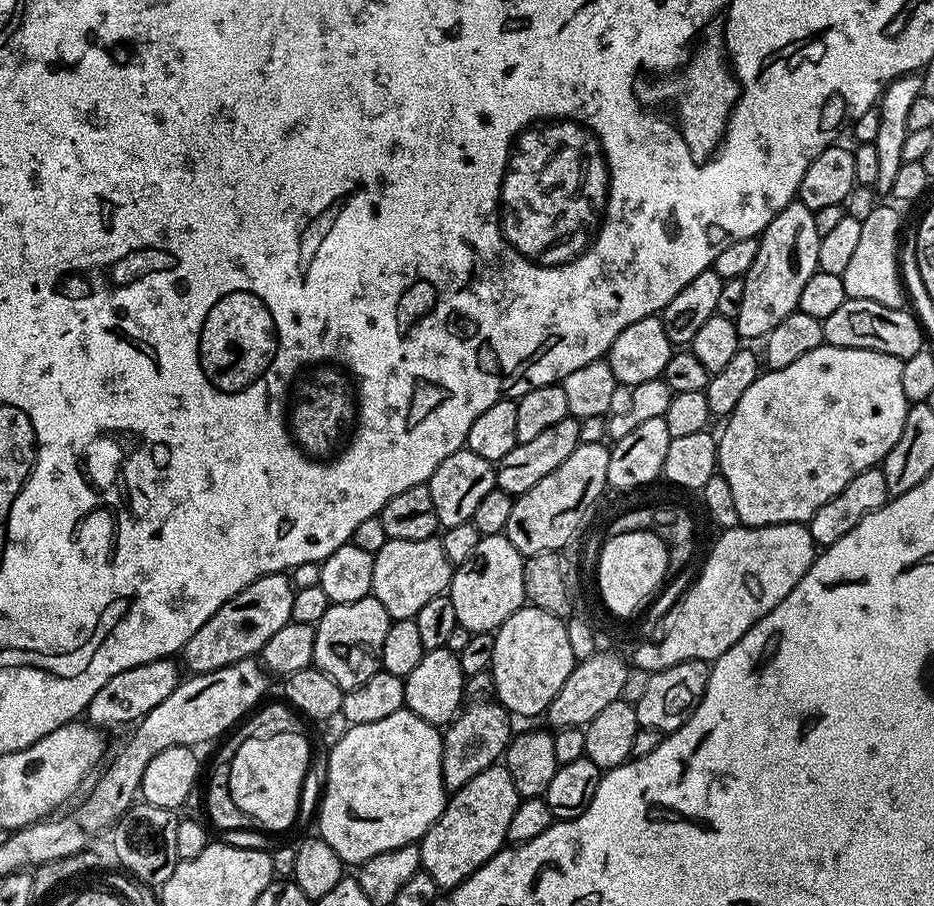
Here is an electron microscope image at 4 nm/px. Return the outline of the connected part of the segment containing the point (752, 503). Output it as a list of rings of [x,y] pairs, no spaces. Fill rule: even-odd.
[[[821,344],[820,347],[810,350],[810,354],[802,354],[798,362],[790,362],[790,366],[782,366],[771,370],[761,371],[760,377],[742,394],[738,406],[734,406],[732,415],[727,417],[724,433],[719,433],[718,447],[720,459],[718,461],[719,475],[730,482],[730,491],[734,494],[734,507],[738,509],[740,524],[749,528],[774,526],[775,524],[804,524],[818,510],[818,506],[826,506],[854,474],[862,474],[862,470],[877,467],[890,454],[894,442],[902,434],[902,426],[906,422],[910,402],[906,394],[902,394],[902,361],[897,356],[882,354],[874,350],[861,348],[839,348],[833,344]]]

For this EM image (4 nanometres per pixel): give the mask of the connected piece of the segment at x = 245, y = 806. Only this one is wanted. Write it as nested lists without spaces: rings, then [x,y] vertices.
[[[277,730],[270,736],[255,736],[242,746],[230,762],[230,794],[234,802],[248,815],[249,821],[261,824],[272,832],[284,832],[292,823],[297,823],[300,814],[300,791],[308,773],[308,762],[312,759],[313,749],[308,749],[307,735],[304,732]]]

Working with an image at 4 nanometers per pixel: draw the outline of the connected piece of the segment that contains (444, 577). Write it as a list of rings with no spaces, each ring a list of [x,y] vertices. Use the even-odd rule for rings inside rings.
[[[439,538],[410,542],[409,540],[388,540],[374,554],[374,582],[371,595],[388,612],[392,620],[410,620],[430,602],[430,598],[443,596],[452,583],[454,565],[446,558]]]

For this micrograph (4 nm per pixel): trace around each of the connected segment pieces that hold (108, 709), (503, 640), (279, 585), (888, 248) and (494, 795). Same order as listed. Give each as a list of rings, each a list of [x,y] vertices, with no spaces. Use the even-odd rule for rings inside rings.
[[[172,658],[122,670],[122,674],[114,674],[114,678],[110,678],[110,682],[106,682],[106,686],[102,686],[102,690],[98,690],[94,698],[90,698],[86,709],[87,723],[101,730],[116,728],[119,724],[135,725],[146,714],[150,714],[154,706],[166,702],[166,698],[170,698],[170,694],[174,694],[174,690],[180,685],[181,679],[181,665]]]
[[[525,606],[510,614],[494,635],[490,669],[495,699],[517,717],[547,713],[554,694],[562,690],[562,682],[578,663],[570,650],[567,623],[546,610]]]
[[[283,572],[250,582],[234,598],[227,600],[213,616],[192,635],[182,650],[182,664],[189,673],[213,672],[239,660],[255,657],[260,649],[292,619],[294,589],[291,579]]]
[[[877,206],[868,218],[860,222],[862,234],[850,263],[844,271],[844,289],[850,300],[869,300],[882,302],[882,306],[904,308],[906,289],[900,274],[901,250],[900,216],[892,208]],[[897,256],[897,257],[896,257]]]
[[[500,762],[482,770],[482,774],[474,774],[466,786],[447,797],[440,819],[430,825],[427,834],[418,841],[421,869],[428,872],[430,878],[434,878],[437,889],[457,888],[467,876],[478,871],[487,860],[494,858],[494,854],[505,847],[508,839],[506,829],[510,827],[510,817],[514,815],[514,810],[518,810],[521,799],[514,786],[514,778],[510,778],[510,770]]]

